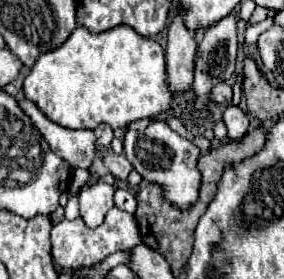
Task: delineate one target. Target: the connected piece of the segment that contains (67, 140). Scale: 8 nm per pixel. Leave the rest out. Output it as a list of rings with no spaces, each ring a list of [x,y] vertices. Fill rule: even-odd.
[[[20,98],[22,110],[32,118],[34,126],[48,140],[52,152],[64,158],[72,168],[90,168],[98,158],[96,134],[92,130],[70,130],[50,122],[32,102]]]

